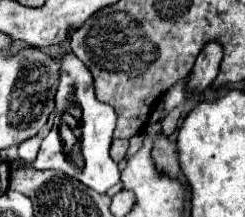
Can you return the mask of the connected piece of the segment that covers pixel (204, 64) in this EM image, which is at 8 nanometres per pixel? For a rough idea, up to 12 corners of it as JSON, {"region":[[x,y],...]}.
{"region":[[210,40],[196,58],[188,90],[204,90],[218,76],[224,48]]}

